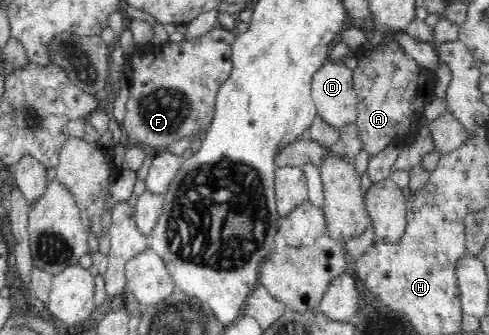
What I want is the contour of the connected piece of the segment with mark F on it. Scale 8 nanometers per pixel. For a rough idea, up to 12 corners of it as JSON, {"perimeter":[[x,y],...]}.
{"perimeter":[[235,30],[137,45],[124,142],[155,154],[206,129]]}

